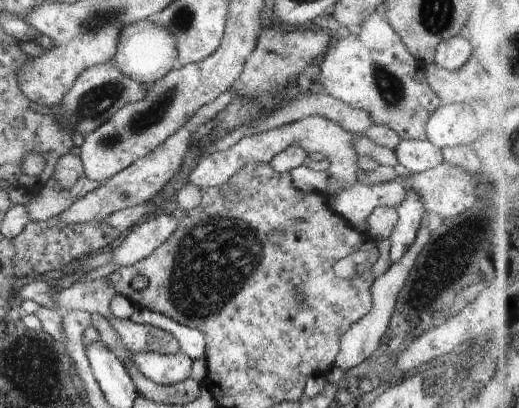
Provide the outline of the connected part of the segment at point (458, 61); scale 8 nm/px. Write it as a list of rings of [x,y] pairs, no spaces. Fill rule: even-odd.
[[[460,35],[442,41],[434,53],[435,63],[446,71],[458,71],[472,57],[473,35]],[[468,41],[468,43],[466,43]]]

